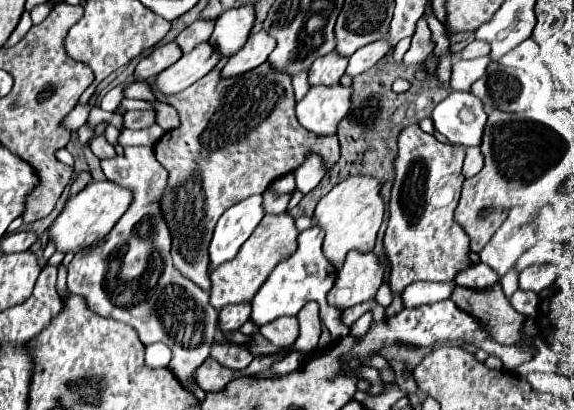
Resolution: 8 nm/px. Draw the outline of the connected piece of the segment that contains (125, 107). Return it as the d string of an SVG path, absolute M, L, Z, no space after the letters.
M124 98L120 104L122 114L130 110L152 110L153 105L150 102L136 99Z

